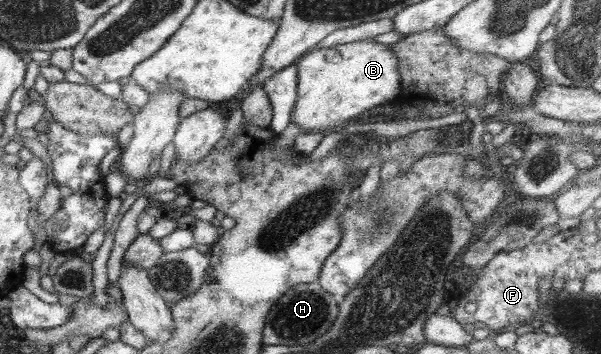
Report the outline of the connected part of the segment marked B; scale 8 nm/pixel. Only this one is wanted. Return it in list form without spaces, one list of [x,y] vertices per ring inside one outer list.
[[[364,40],[338,44],[329,48],[316,48],[297,61],[297,101],[292,109],[291,122],[298,124],[302,133],[335,129],[344,122],[358,118],[360,114],[376,106],[395,103],[400,95],[399,60],[388,44]]]

